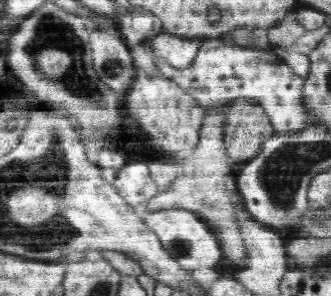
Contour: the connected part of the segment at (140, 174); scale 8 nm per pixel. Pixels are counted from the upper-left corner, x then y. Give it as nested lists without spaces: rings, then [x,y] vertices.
[[[142,161],[124,163],[116,172],[113,187],[132,208],[144,205],[154,195],[159,194],[147,163]]]

